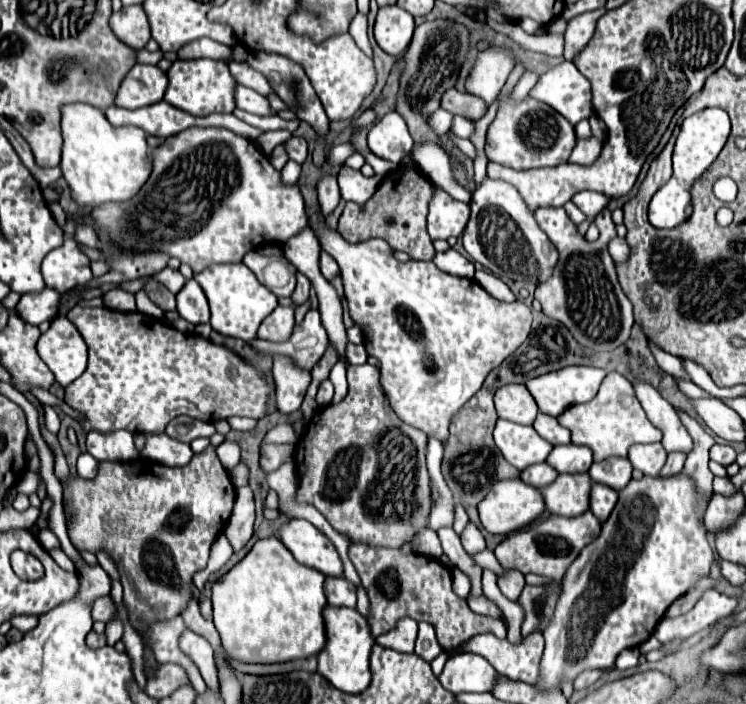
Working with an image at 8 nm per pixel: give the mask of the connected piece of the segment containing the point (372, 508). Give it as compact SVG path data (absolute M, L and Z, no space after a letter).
M370 364L362 366L348 366L348 394L342 402L330 404L326 408L320 408L312 420L308 422L306 436L302 434L298 444L296 444L296 464L298 464L298 492L296 492L296 502L300 504L312 504L316 510L336 528L338 532L344 532L352 538L352 542L366 542L370 546L386 546L386 548L398 548L404 546L404 542L420 528L426 526L426 516L430 512L432 500L430 500L430 476L426 470L426 434L406 422L402 422L394 410L390 408L390 402L380 386L380 370Z

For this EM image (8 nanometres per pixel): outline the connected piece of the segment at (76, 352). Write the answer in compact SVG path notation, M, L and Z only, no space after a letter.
M56 316L50 328L40 336L36 348L56 382L64 388L86 370L86 344L68 318Z

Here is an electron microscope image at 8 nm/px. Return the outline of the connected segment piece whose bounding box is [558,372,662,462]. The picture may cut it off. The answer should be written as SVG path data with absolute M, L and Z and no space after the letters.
M608 372L596 398L582 406L570 406L570 410L558 416L558 422L562 422L562 426L572 432L574 444L592 448L594 462L602 462L610 456L626 456L632 444L648 444L662 440L662 432L646 418L646 412L642 410L638 398L634 398L630 380L618 372Z

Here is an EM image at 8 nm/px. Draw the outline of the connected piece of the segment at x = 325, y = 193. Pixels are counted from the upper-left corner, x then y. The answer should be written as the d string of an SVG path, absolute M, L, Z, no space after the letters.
M324 174L318 180L318 202L320 202L324 216L328 216L338 206L340 190L338 190L338 182L334 174Z

